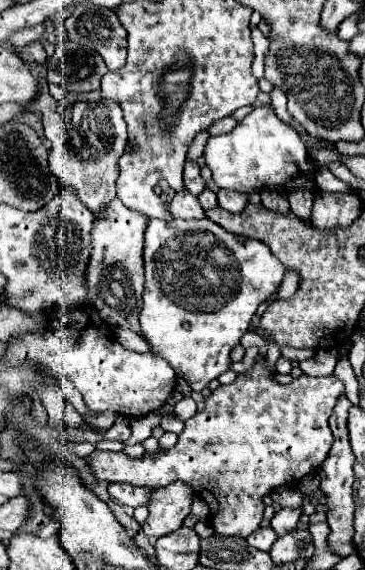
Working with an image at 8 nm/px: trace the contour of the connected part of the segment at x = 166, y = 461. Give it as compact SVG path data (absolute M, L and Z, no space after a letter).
M259 357L255 367L249 373L237 375L231 385L219 385L211 391L205 399L205 409L197 411L195 417L185 421L185 429L179 435L175 447L167 451L155 451L151 455L143 455L141 461L127 457L125 453L109 453L109 451L93 451L87 461L91 471L101 481L117 481L117 483L131 483L131 485L147 485L147 487L165 487L173 481L189 483L195 493L207 501L211 509L209 523L213 525L215 533L219 535L237 535L249 537L253 531L259 529L263 519L265 505L261 497L269 491L277 489L279 485L289 485L293 479L301 481L307 473L319 469L321 461L325 461L329 453L329 445L333 443L331 429L327 419L333 413L337 397L345 391L337 377L309 377L301 375L293 379L289 385L279 385L271 379L271 371L265 369L265 357Z

